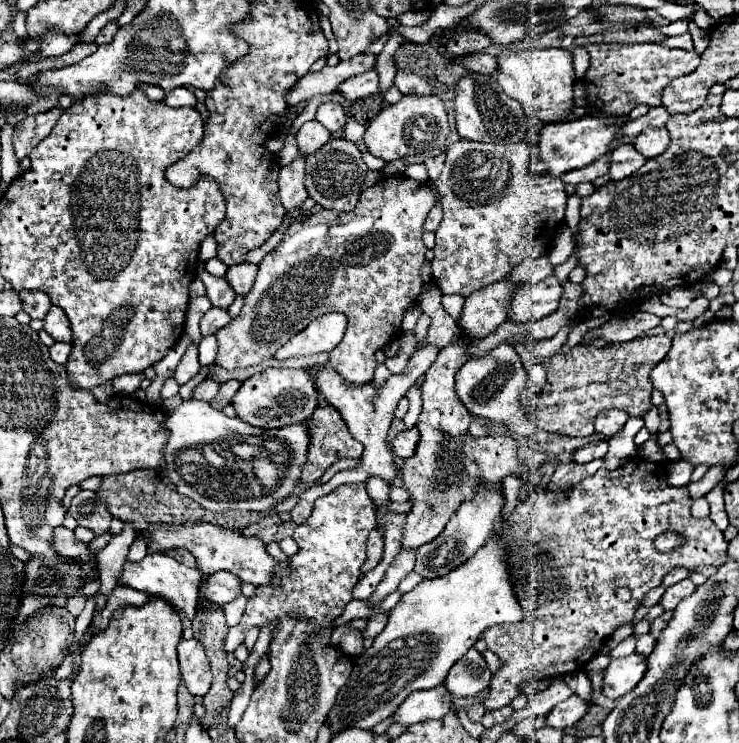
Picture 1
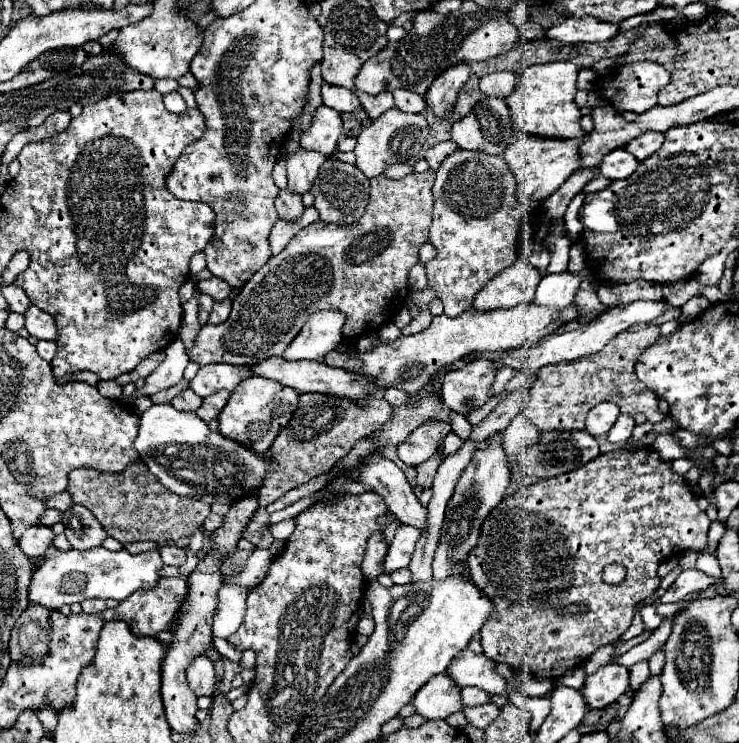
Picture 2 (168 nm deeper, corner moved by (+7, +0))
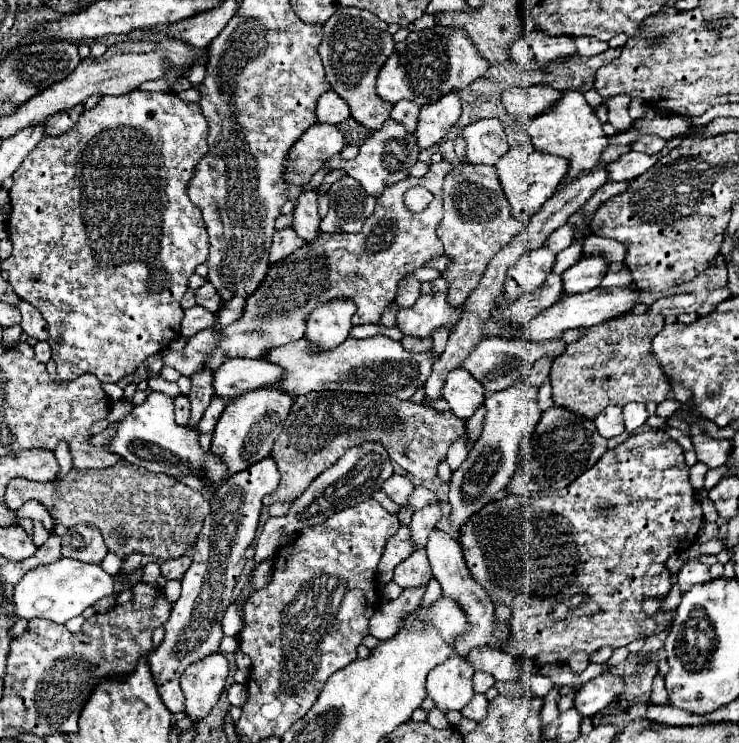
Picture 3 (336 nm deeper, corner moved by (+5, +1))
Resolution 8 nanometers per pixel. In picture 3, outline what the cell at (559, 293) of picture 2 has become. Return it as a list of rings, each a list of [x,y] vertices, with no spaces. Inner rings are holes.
[[[584,257],[576,265],[572,265],[568,271],[564,271],[562,281],[564,281],[564,293],[576,295],[576,293],[586,293],[590,289],[600,287],[602,277],[608,273],[608,263],[604,257]]]

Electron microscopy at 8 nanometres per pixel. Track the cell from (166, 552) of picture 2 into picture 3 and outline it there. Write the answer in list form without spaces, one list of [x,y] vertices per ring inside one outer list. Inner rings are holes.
[[[178,557],[178,559],[170,559],[170,561],[164,561],[162,565],[160,565],[160,571],[162,571],[162,575],[164,575],[164,579],[182,579],[182,575],[186,573],[186,569],[190,567],[190,563],[192,563],[192,559],[190,557]]]

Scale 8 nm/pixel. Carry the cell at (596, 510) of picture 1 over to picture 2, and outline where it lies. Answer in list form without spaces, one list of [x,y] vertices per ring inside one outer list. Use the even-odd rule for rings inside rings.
[[[636,448],[636,450],[614,450],[608,454],[600,454],[596,460],[592,460],[592,464],[584,464],[584,468],[554,476],[554,478],[546,478],[546,480],[538,480],[534,484],[528,484],[520,490],[516,490],[512,496],[506,496],[484,520],[482,524],[482,532],[480,532],[480,540],[476,544],[476,548],[472,548],[472,552],[468,554],[468,570],[470,570],[470,578],[474,580],[474,584],[478,588],[482,588],[486,592],[486,596],[490,596],[490,600],[496,606],[496,616],[492,616],[492,620],[488,620],[484,624],[484,628],[480,630],[480,644],[484,648],[484,656],[488,656],[494,662],[504,662],[520,672],[532,674],[532,676],[540,676],[540,678],[560,678],[564,672],[578,668],[584,664],[584,660],[600,646],[618,640],[626,628],[632,622],[632,614],[634,614],[634,606],[638,602],[642,602],[644,598],[650,598],[656,590],[658,590],[658,564],[668,558],[668,556],[678,556],[680,552],[692,550],[702,554],[708,548],[708,528],[710,528],[710,520],[706,516],[706,512],[702,512],[696,506],[696,500],[688,488],[688,484],[684,482],[682,476],[674,474],[670,470],[670,462],[664,462],[654,450],[646,450],[644,448]],[[606,564],[622,564],[626,568],[626,578],[620,584],[604,584],[600,574],[602,568]]]

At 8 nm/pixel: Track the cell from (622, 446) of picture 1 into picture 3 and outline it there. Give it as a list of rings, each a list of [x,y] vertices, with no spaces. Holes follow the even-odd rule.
[[[644,403],[624,405],[624,425],[626,425],[626,431],[636,431],[638,427],[642,427],[646,423],[648,417],[650,415],[648,415]]]

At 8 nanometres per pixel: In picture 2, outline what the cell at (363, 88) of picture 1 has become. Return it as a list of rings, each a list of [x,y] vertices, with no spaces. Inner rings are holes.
[[[322,84],[322,102],[338,112],[352,112],[360,106],[360,100],[352,90],[332,84]]]

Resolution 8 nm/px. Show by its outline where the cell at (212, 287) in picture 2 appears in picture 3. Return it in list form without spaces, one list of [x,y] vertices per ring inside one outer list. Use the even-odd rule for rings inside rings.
[[[206,281],[200,289],[196,289],[194,295],[196,295],[196,305],[200,305],[200,307],[204,307],[206,311],[212,311],[212,313],[218,311],[220,299],[218,299],[218,293],[214,291],[214,287],[212,287],[210,281]]]

